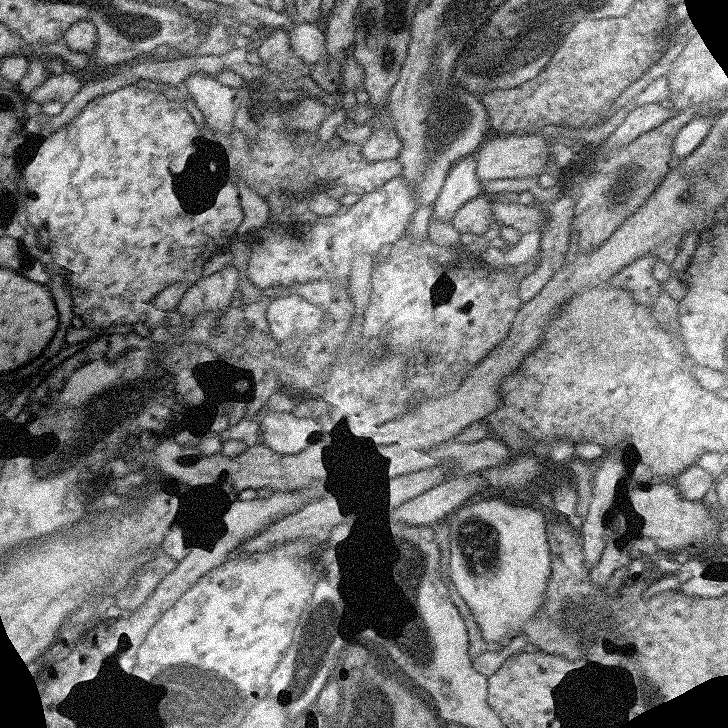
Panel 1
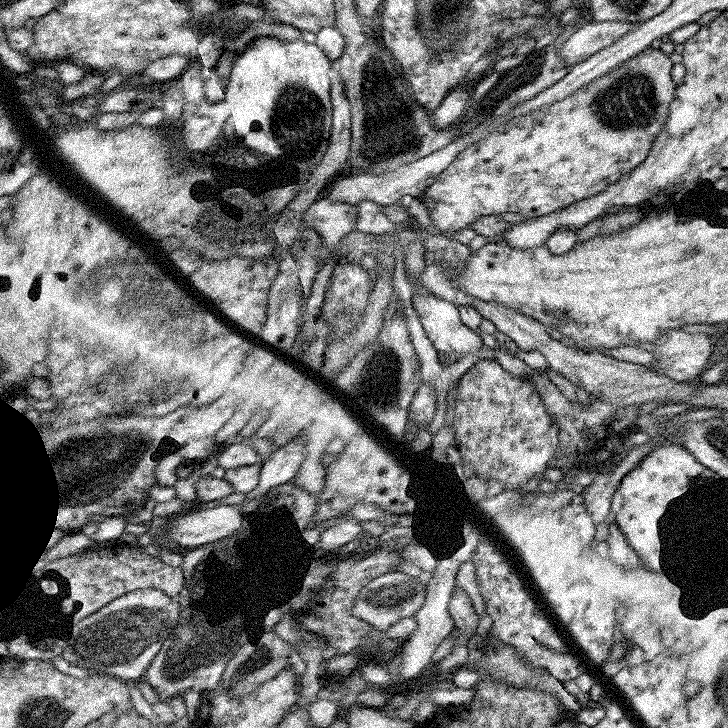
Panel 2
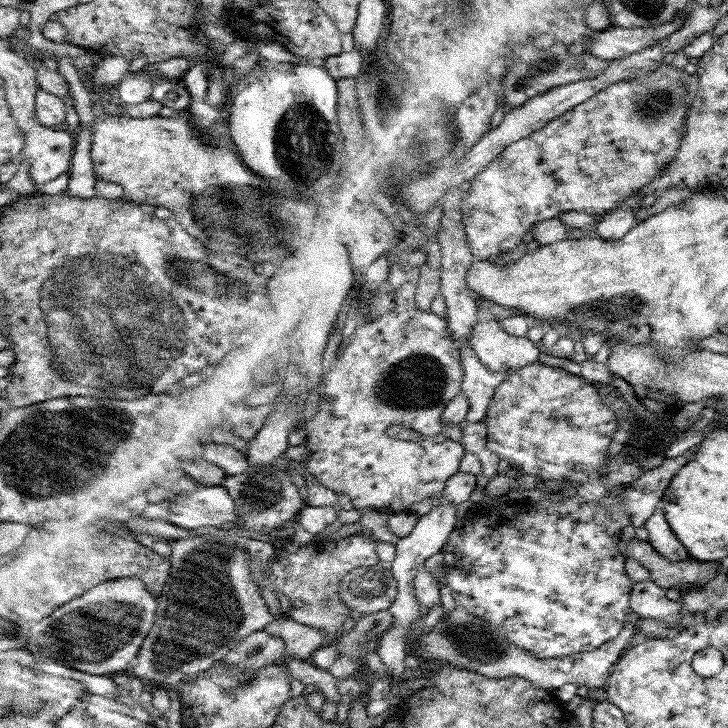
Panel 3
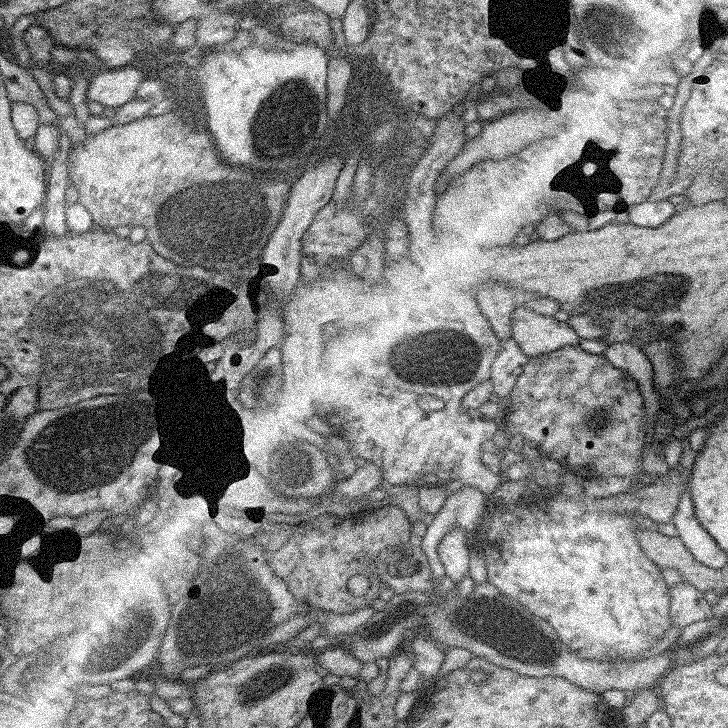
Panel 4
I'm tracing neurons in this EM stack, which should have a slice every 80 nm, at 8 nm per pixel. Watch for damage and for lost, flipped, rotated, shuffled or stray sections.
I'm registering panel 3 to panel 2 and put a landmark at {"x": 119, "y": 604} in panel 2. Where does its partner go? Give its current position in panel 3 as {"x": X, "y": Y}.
{"x": 99, "y": 593}

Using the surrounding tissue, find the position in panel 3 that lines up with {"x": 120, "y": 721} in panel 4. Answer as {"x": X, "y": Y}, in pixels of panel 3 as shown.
{"x": 108, "y": 712}

